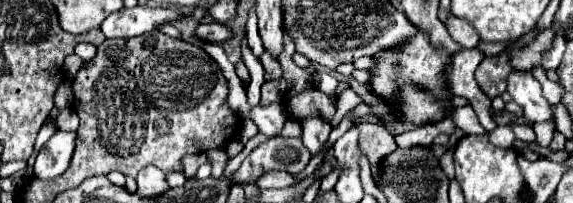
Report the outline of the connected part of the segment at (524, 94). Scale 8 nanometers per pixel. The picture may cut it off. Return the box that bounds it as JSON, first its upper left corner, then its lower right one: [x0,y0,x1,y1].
[508,70,556,124]

